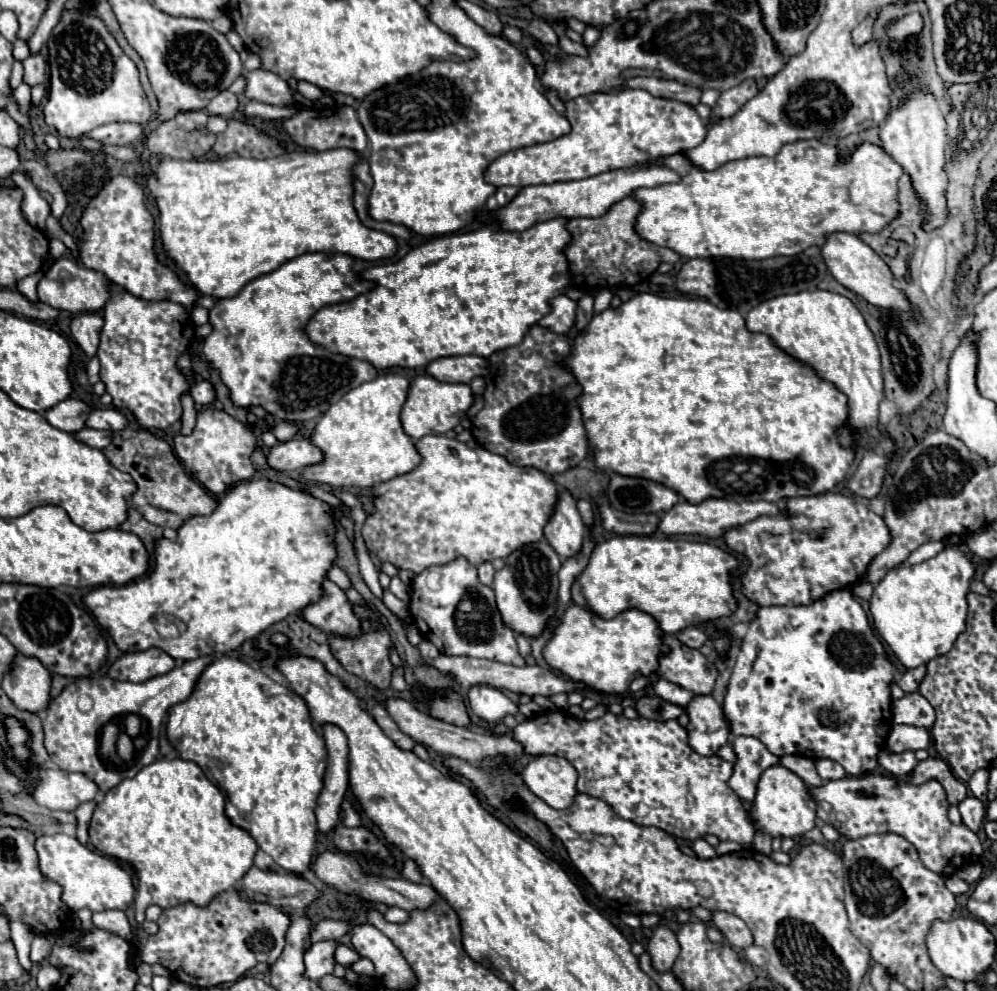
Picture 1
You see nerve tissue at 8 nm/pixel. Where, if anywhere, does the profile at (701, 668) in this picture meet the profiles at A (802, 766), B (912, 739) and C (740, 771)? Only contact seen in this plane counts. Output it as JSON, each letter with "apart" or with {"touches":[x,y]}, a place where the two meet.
{"A":"apart","B":"apart","C":"apart"}

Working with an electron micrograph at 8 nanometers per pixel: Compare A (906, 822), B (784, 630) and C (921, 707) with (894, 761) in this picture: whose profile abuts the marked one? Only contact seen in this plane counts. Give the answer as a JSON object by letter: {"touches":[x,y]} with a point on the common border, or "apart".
{"A":{"touches":[893,774]},"B":{"touches":[877,759]},"C":"apart"}

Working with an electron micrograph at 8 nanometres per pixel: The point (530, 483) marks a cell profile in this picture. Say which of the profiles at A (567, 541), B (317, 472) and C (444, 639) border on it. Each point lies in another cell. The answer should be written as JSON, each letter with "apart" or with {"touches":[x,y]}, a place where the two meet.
{"A":{"touches":[551,515]},"B":{"touches":[406,472]},"C":{"touches":[449,562]}}

